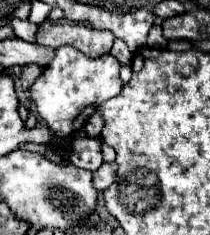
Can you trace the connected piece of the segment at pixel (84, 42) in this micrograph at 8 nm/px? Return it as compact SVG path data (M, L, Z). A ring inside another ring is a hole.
M48 21L38 27L36 41L52 49L70 45L88 57L102 57L110 53L114 37L108 31L96 31L80 23L50 23Z

